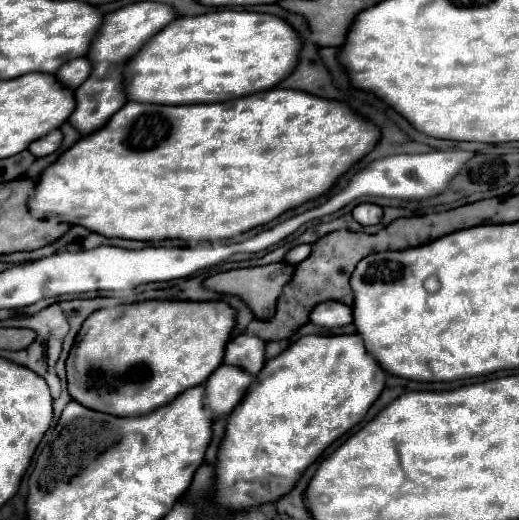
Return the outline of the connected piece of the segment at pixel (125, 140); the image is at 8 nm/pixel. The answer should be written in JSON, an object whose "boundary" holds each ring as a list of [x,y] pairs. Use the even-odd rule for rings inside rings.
{"boundary":[[[268,89],[262,93],[254,93],[248,97],[232,99],[226,103],[212,103],[212,105],[152,105],[152,103],[138,103],[128,101],[122,111],[118,111],[106,127],[100,131],[94,131],[92,135],[86,135],[76,141],[74,147],[64,151],[60,159],[44,169],[36,191],[30,201],[30,209],[40,219],[50,221],[66,221],[70,225],[82,225],[94,233],[106,235],[106,237],[122,237],[122,239],[138,239],[138,241],[158,241],[158,239],[186,239],[186,241],[218,241],[218,239],[230,239],[234,235],[240,235],[244,231],[250,231],[258,225],[266,225],[272,219],[280,217],[282,213],[308,203],[316,197],[326,195],[338,177],[348,173],[362,157],[366,157],[380,141],[382,131],[380,127],[352,111],[348,105],[322,99],[316,95],[310,95],[306,91],[298,89]]]}

